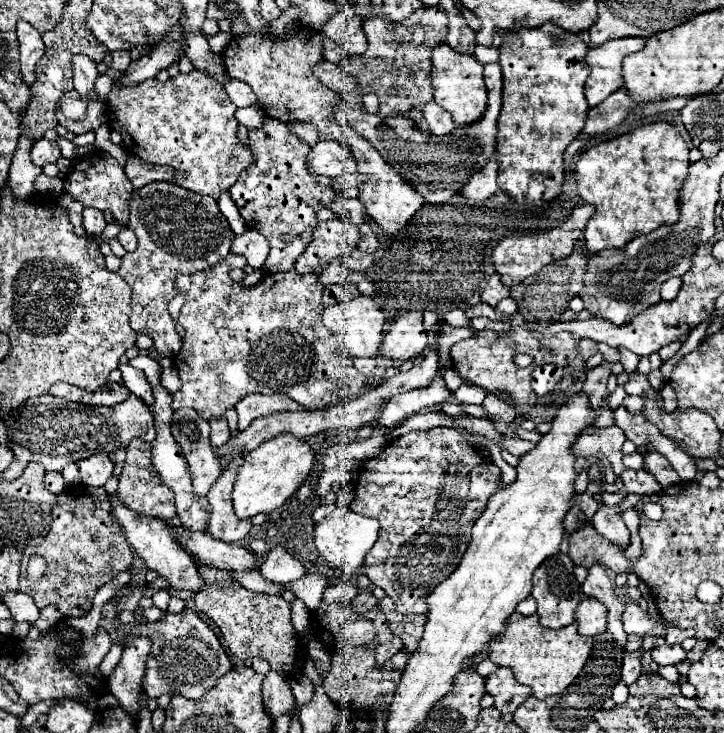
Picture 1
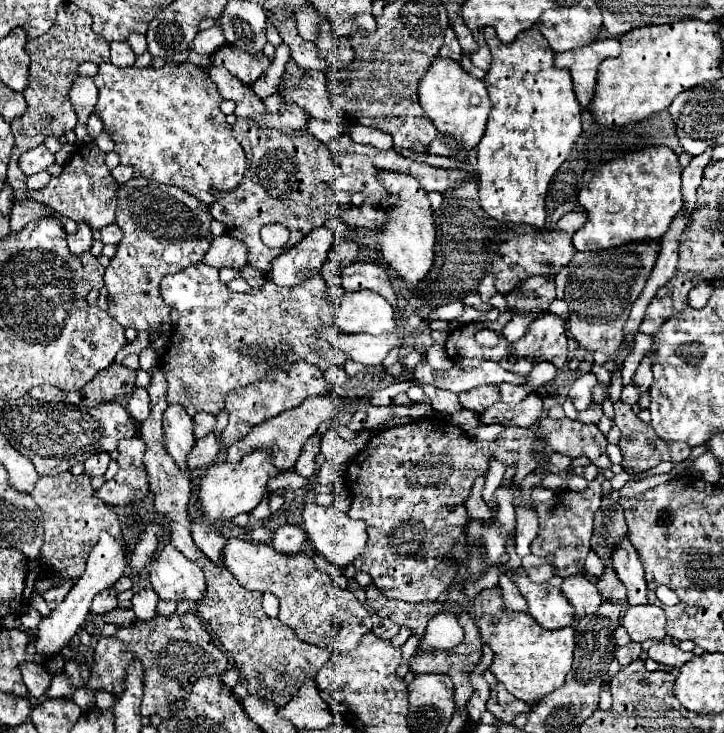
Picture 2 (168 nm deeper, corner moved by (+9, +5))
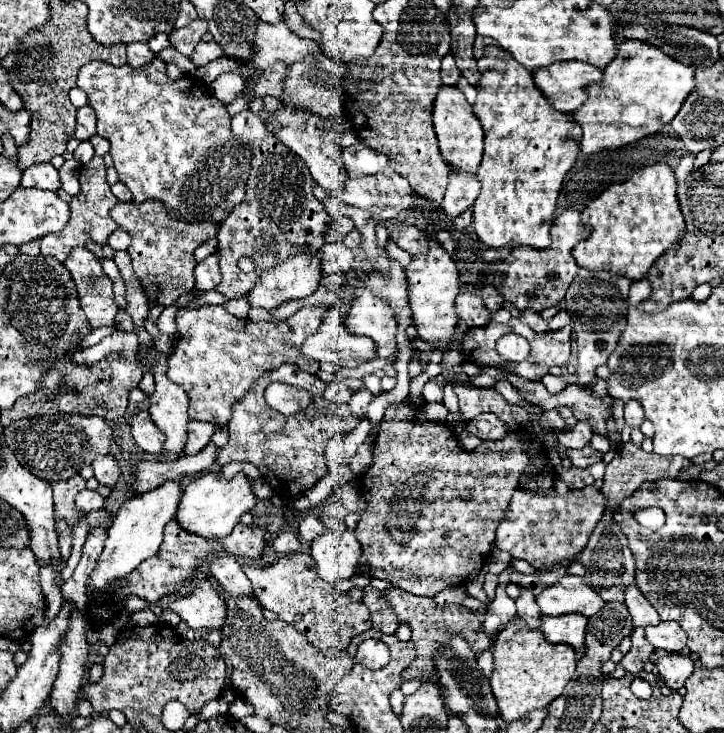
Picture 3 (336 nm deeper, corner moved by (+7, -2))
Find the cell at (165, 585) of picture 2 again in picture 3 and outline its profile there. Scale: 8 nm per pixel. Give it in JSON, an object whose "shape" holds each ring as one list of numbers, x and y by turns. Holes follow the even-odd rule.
{"shape":[[201,581,191,595,171,601,169,609,173,609,193,631,221,629,227,617,225,599,209,581]]}

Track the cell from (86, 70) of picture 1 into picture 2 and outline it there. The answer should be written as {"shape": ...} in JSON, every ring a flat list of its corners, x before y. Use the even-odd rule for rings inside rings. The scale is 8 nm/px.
{"shape":[[75,74,75,80,69,90,69,100,77,112,77,126,75,126,77,144,87,144,87,142,91,142,91,136,85,130,85,122,97,104,97,86,95,86,93,78]]}

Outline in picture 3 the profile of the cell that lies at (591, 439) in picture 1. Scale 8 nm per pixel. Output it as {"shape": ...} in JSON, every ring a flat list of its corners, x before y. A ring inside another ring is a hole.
{"shape":[[585,445,583,449,569,449,567,457,571,459,573,467,585,469,585,467,589,467,593,463,599,463,603,455,599,451,595,451,595,449,591,449,591,445]]}

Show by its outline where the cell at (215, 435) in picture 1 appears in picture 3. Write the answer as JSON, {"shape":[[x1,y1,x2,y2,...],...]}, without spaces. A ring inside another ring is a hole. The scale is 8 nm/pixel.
{"shape":[[189,421,187,425,187,441,183,445,185,455,195,455,199,453,209,441,215,431,213,423,203,423,203,421]]}

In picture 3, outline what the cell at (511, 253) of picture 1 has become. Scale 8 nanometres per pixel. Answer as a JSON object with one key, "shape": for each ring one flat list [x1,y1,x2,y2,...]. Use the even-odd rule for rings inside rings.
{"shape":[[519,247,511,251,508,257,499,263,495,273,495,287,519,311,529,309,529,311,541,313,543,309,555,307,557,303,563,301,567,287,577,277,577,271,579,267,569,251,551,249,547,255,547,251]]}

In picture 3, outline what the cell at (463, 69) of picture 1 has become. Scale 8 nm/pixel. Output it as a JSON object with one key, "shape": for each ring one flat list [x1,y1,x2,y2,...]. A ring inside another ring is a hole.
{"shape":[[441,87,435,99,433,107,433,125,439,141,439,153,443,161,455,171,455,173,467,173,475,175,477,167,481,163,483,155,483,131,477,123,471,105,467,103,465,95,457,87]]}

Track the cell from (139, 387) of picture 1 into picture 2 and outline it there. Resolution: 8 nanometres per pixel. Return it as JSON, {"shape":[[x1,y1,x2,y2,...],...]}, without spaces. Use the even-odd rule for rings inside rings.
{"shape":[[135,386,133,394,131,394,131,398,129,398,127,410,129,410,131,418,137,420,137,422,143,422,143,420,149,416,149,394,147,394,145,388]]}

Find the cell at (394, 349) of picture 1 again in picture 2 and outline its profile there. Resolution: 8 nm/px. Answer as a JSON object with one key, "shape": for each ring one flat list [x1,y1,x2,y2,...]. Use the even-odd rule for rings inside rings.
{"shape":[[327,324,321,332,321,338,329,340,335,348,345,352,347,358,361,362,365,366,375,366,385,360,385,356,399,346,399,336,397,332,387,332,381,336,371,336,371,334,345,334,339,332,339,328]]}

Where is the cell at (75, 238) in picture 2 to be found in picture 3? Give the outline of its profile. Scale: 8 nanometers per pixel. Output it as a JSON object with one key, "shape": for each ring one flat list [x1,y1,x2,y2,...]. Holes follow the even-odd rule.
{"shape":[[77,247,69,253,63,265,77,285,79,303,87,315,89,327,97,329,103,325,113,325,119,305,115,303,111,289,113,283,105,275,99,257,85,247]]}

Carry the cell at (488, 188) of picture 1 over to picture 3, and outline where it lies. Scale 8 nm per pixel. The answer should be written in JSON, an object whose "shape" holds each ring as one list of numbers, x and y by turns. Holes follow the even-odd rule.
{"shape":[[363,141,347,147,343,151,343,159,347,165,349,177,365,177,365,175,373,175,373,171,381,171,381,167,393,167,389,159,385,159,383,155,377,155,377,151,373,151,371,147,365,147]]}

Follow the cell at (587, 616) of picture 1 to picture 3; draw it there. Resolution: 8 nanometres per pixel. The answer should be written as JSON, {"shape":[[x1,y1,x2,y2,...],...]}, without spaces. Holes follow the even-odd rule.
{"shape":[[565,575,557,583,545,587,537,595,537,603,543,615,583,613,585,617,591,617,603,607,603,599,575,575]]}

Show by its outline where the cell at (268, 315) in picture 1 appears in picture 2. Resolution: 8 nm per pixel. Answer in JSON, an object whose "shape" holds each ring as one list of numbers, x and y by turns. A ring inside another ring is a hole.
{"shape":[[199,262,181,272,167,274,161,280,161,298,167,306,179,312,179,322,169,336,169,350,161,356,159,362,169,384,167,404,183,406,189,416,195,416,197,412,217,414,223,408,229,390,259,382,263,380,263,376,267,376,269,370,287,370,299,360,315,364,321,372,327,372,331,366,345,366,347,356,343,356,327,340,319,338,319,330,325,326,327,320,331,320,331,316,335,316,335,306,325,300,325,282,321,274,309,276,307,280,291,288,283,288,267,280,261,288,239,294,231,292,219,280,217,268]]}

